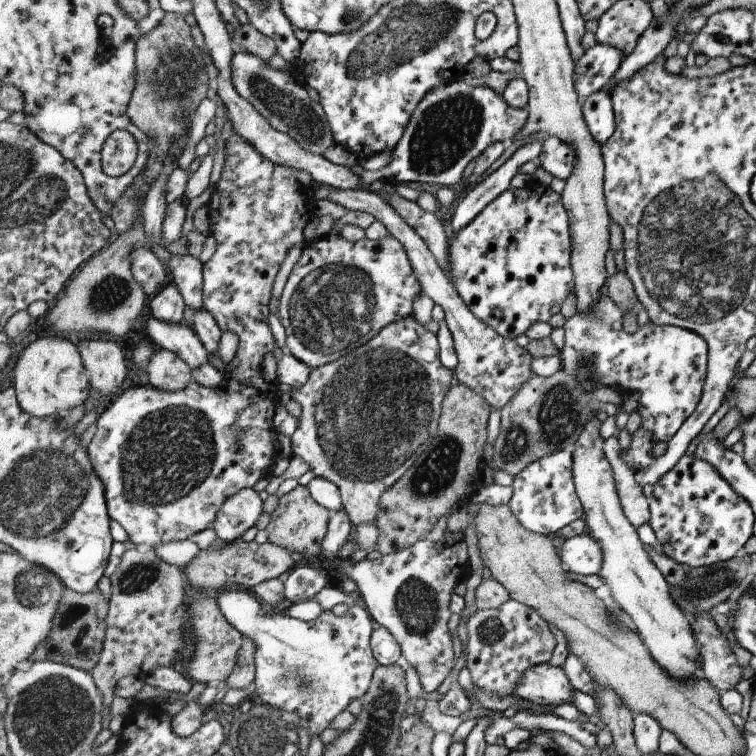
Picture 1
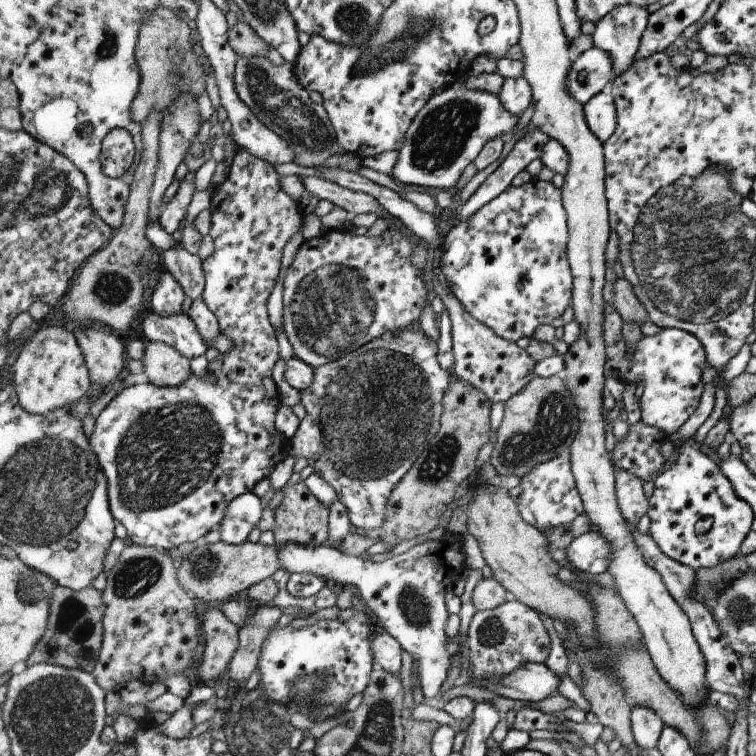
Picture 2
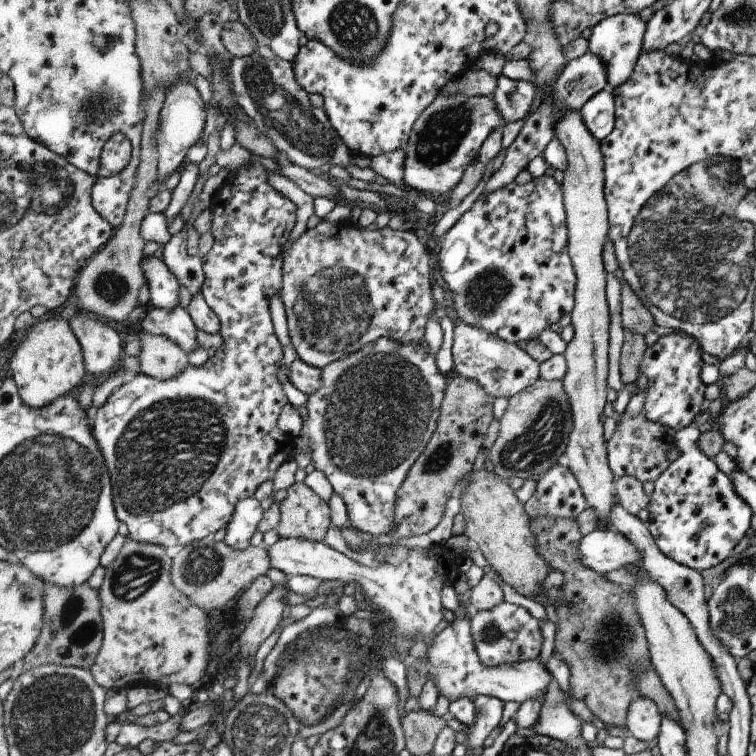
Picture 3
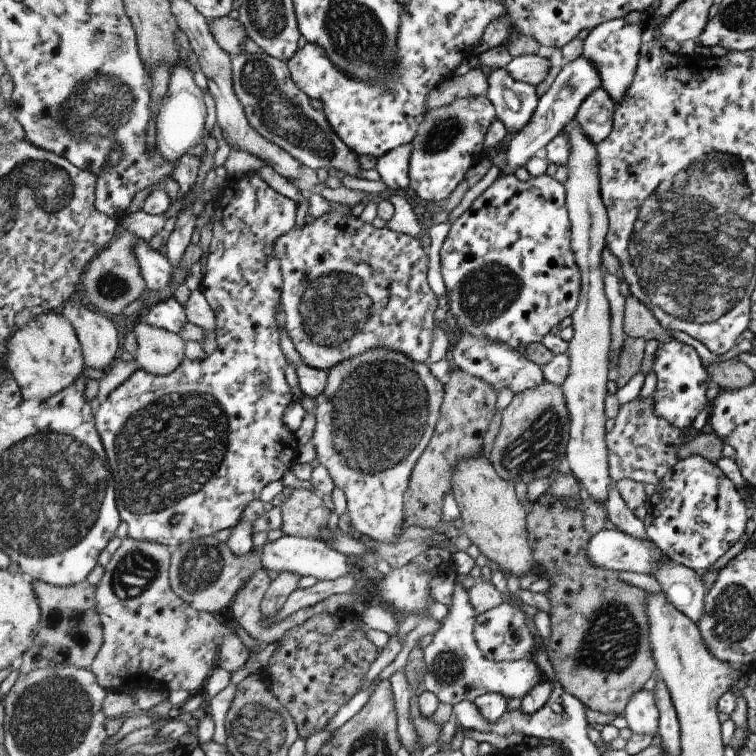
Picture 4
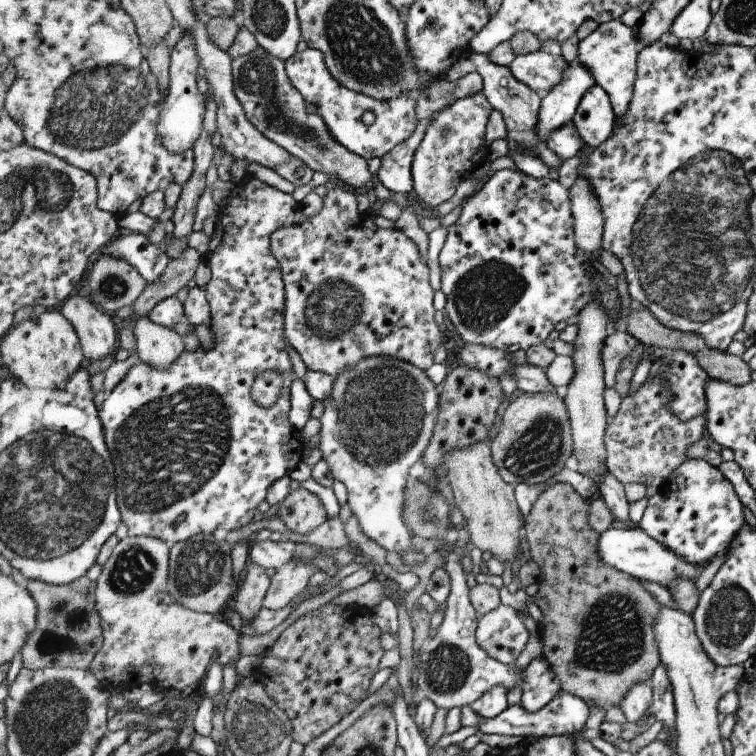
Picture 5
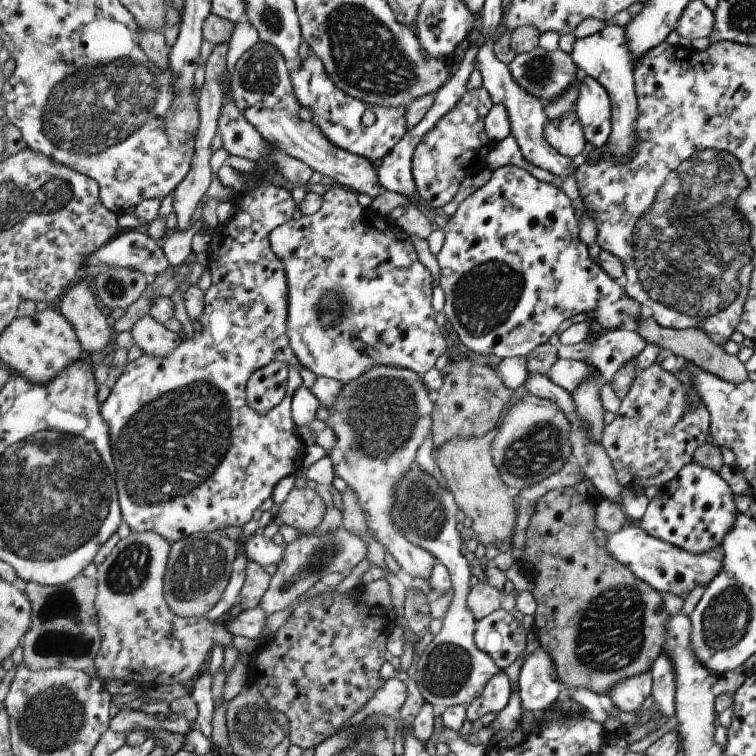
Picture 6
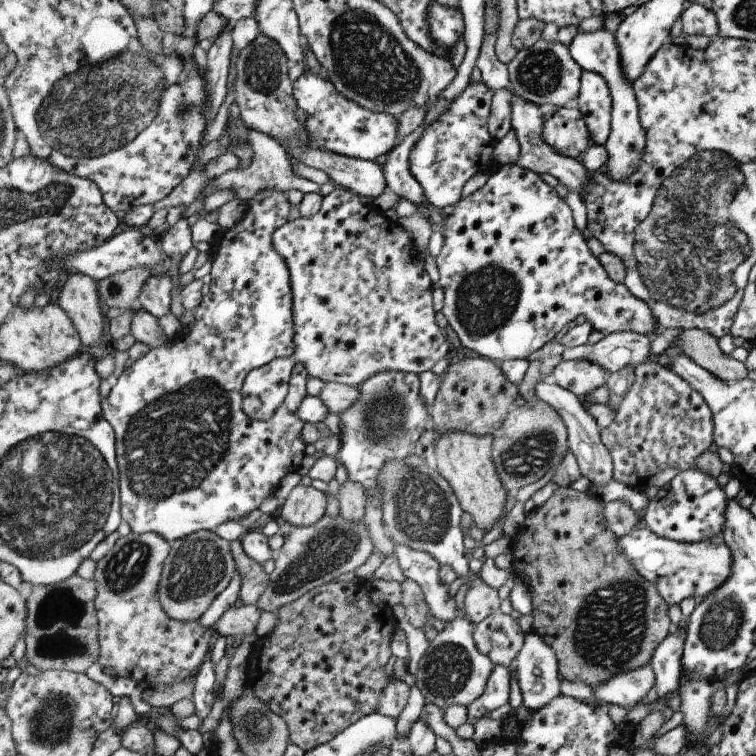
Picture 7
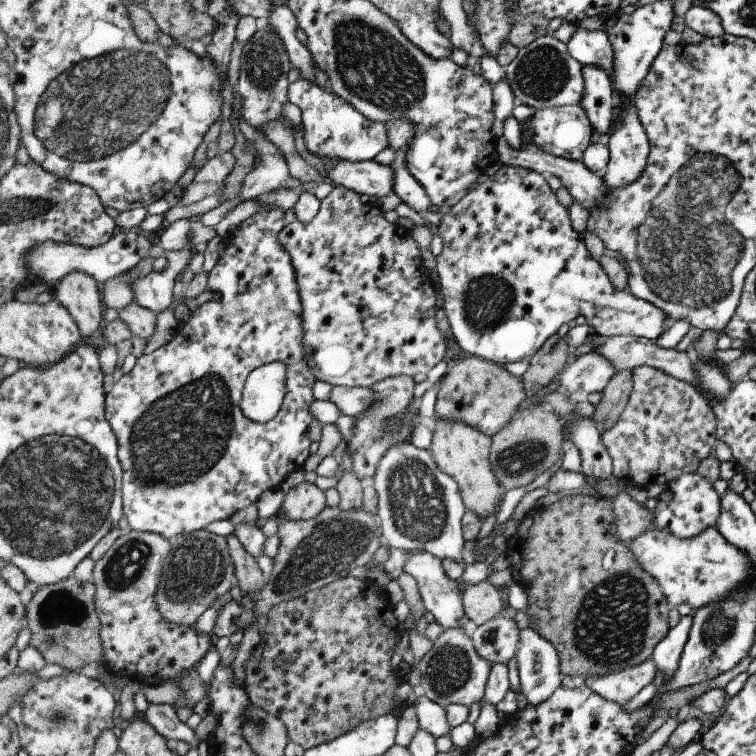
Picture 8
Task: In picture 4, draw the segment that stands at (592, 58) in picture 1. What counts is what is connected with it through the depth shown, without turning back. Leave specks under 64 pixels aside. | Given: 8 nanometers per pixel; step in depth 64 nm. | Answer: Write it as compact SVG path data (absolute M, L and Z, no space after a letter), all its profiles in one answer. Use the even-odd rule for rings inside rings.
M580 56L567 63L556 76L549 90L540 98L537 111L530 122L513 136L505 152L507 172L500 172L500 174L515 175L519 168L525 167L536 155L544 154L546 147L575 120L583 102L586 102L595 90L602 87L602 75L592 60Z

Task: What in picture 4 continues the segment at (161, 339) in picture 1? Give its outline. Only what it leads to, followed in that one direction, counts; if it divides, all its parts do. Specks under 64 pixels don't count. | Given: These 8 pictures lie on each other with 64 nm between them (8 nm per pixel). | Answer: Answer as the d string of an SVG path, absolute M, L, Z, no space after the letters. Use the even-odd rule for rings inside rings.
M175 298L166 302L159 301L149 309L146 322L151 327L180 335L185 326L191 323L185 306Z

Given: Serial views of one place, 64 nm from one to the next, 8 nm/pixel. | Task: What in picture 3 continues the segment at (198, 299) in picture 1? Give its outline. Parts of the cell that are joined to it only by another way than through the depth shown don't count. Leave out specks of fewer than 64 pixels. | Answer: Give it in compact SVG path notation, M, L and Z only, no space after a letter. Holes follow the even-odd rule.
M188 221L183 228L160 250L161 257L171 268L171 272L177 276L180 285L185 286L191 294L202 293L206 282L204 272L204 260L199 256L189 256L187 232Z

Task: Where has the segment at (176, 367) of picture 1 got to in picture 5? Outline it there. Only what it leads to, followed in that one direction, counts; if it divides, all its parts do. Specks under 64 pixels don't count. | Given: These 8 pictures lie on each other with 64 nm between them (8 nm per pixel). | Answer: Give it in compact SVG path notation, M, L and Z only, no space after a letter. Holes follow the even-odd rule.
M149 316L139 318L133 330L138 340L137 352L140 360L146 364L153 365L155 369L169 369L184 354L185 342L181 340L182 337L177 332L174 332L173 329L152 322Z

